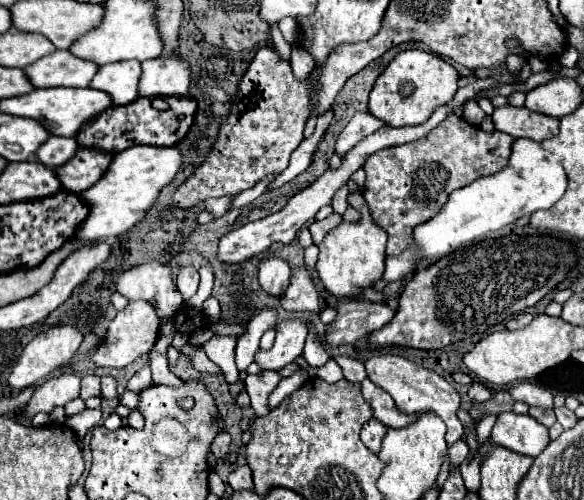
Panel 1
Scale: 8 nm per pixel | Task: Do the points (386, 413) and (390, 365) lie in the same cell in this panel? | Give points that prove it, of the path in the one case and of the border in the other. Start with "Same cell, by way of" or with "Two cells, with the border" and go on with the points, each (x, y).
Two cells, with the border (368, 378), (388, 392), (394, 399), (395, 407), (400, 412), (405, 412), (406, 414), (421, 413)

